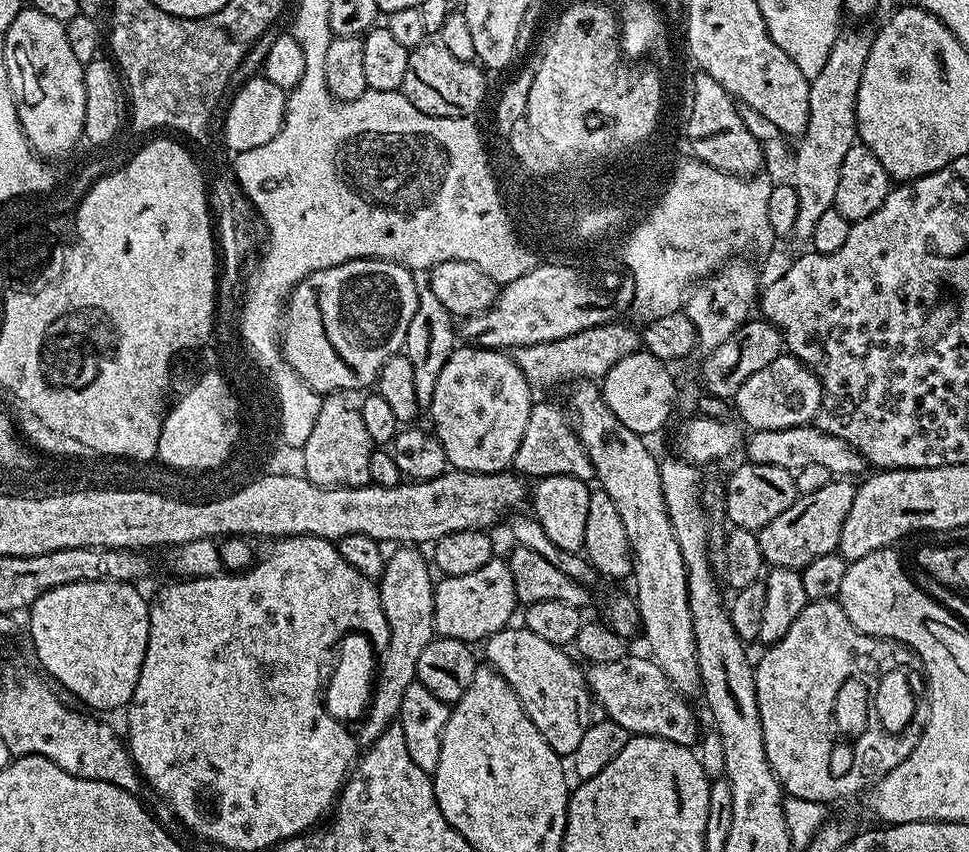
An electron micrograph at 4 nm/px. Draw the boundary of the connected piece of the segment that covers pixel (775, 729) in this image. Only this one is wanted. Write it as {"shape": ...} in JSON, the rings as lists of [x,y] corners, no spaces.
{"shape":[[[839,599],[809,600],[808,605],[798,614],[798,618],[794,618],[794,623],[790,625],[790,630],[786,630],[784,637],[767,645],[763,649],[764,657],[755,661],[756,697],[762,722],[762,742],[766,758],[774,774],[780,779],[781,789],[788,796],[806,798],[819,804],[841,799],[840,788],[836,788],[836,784],[828,780],[828,709],[842,683],[853,676],[854,662],[864,650],[870,650],[868,635],[858,631],[850,622],[850,618],[846,618],[846,610],[842,610]]]}

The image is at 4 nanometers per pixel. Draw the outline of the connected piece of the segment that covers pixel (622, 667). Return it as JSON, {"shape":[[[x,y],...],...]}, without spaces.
{"shape":[[[629,654],[618,662],[591,664],[585,671],[585,680],[593,699],[606,708],[609,719],[616,722],[625,733],[635,736],[658,737],[692,748],[697,743],[696,712],[687,704],[685,693],[679,692],[666,678],[666,674],[651,657]]]}

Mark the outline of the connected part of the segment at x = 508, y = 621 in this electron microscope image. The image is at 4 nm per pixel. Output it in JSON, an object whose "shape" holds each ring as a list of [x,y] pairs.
{"shape":[[[493,558],[490,562],[486,562],[486,566],[482,566],[482,570],[473,570],[470,574],[458,574],[457,576],[444,576],[435,581],[436,593],[434,594],[434,626],[436,627],[436,636],[445,636],[446,638],[454,638],[461,640],[467,644],[475,645],[476,640],[479,642],[487,641],[489,636],[493,636],[496,632],[501,632],[503,628],[509,627],[513,623],[512,615],[515,614],[516,608],[518,612],[518,601],[516,599],[516,587],[514,586],[514,574],[512,573],[512,565],[507,559]]]}

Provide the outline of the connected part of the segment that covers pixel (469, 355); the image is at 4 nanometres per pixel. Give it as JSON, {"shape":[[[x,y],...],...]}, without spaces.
{"shape":[[[460,346],[450,354],[434,398],[431,431],[446,450],[449,465],[457,472],[502,472],[512,468],[514,454],[526,434],[534,403],[533,385],[507,351]]]}

